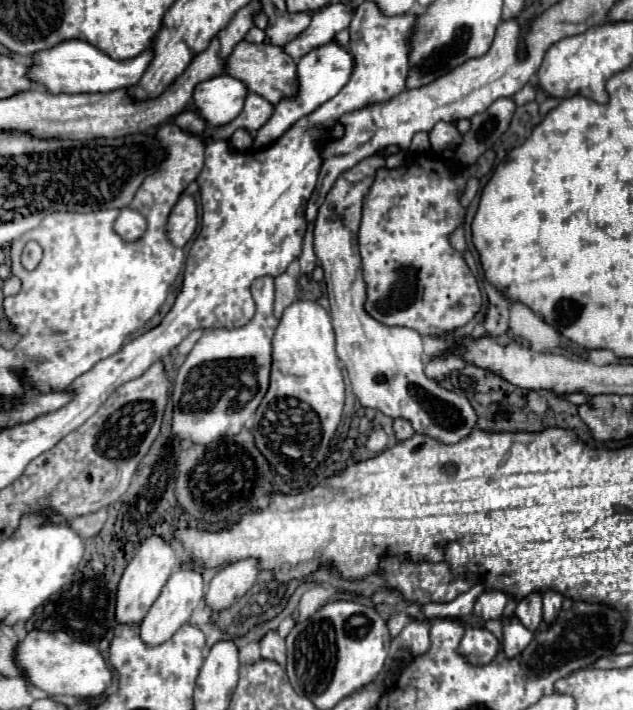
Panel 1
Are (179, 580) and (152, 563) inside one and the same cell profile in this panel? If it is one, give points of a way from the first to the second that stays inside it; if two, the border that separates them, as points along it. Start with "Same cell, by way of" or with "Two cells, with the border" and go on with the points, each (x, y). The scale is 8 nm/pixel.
Two cells, with the border (139, 625), (147, 615), (147, 612), (149, 612), (153, 602), (159, 597), (169, 576), (180, 565)

